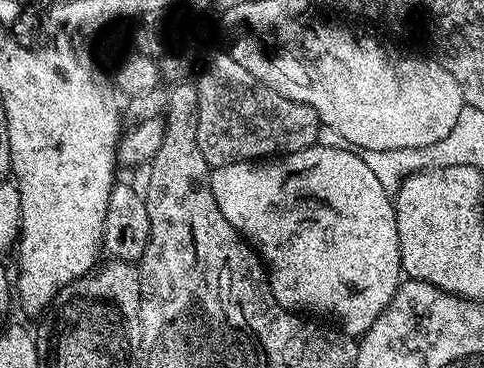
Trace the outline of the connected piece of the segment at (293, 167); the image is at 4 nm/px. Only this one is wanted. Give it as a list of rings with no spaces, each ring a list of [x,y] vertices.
[[[314,145],[266,161],[221,165],[212,170],[211,184],[217,209],[225,213],[225,221],[255,248],[271,280],[273,297],[277,297],[286,311],[312,311],[320,315],[315,317],[330,321],[352,337],[361,337],[371,328],[401,282],[399,238],[392,196],[381,187],[359,153],[347,147]]]

